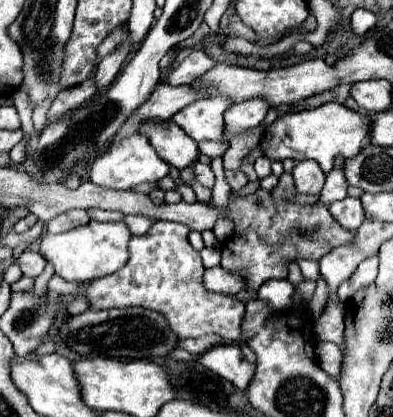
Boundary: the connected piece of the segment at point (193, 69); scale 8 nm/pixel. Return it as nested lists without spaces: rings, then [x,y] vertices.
[[[193,50],[171,74],[169,74],[169,82],[171,86],[179,86],[179,84],[191,84],[193,80],[201,78],[207,70],[211,70],[215,66],[215,60],[211,60],[203,50]]]

